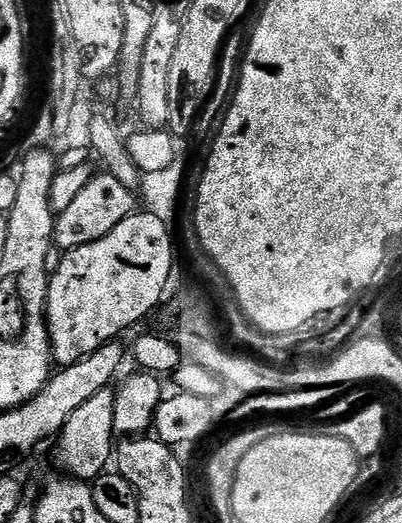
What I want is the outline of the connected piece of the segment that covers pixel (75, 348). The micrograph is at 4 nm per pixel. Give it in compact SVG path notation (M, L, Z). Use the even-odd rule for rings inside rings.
M135 211L124 223L112 227L104 239L84 247L65 250L55 273L49 274L46 287L46 331L50 336L50 355L53 364L65 367L92 355L102 345L121 338L125 329L142 321L167 296L165 284L169 273L176 268L174 245L170 242L171 226L147 211Z

